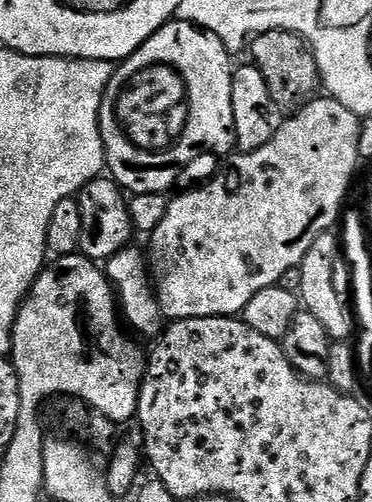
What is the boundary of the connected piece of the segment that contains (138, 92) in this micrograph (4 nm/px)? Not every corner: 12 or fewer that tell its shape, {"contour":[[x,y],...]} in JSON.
{"contour":[[175,18],[116,67],[106,171],[170,193],[236,147],[221,38]]}

